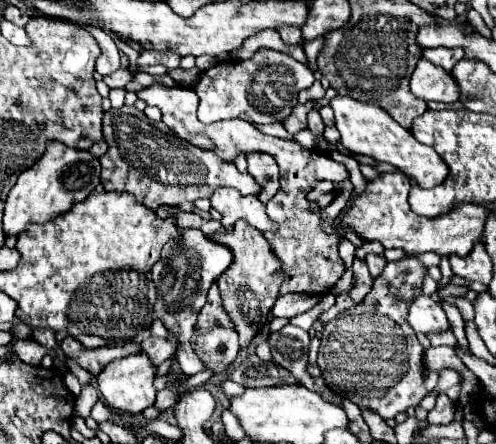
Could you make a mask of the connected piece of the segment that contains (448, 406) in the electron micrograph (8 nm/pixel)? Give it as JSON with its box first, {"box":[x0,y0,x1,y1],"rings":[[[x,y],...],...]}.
{"box":[427,393,455,425],"rings":[[[439,393],[435,409],[431,409],[427,415],[429,423],[431,425],[449,425],[453,421],[453,417],[455,417],[455,403],[445,393]]]}

